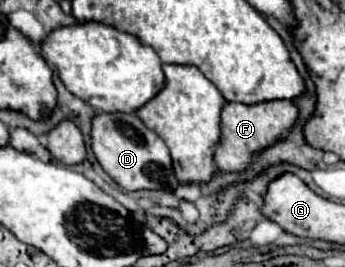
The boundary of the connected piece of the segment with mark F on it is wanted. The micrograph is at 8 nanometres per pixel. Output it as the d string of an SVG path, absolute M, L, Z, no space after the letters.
M273 100L273 102L261 102L261 104L237 104L231 102L223 108L221 114L221 126L223 136L219 146L215 148L215 164L223 172L243 172L251 166L253 154L259 150L265 150L273 146L275 142L281 142L289 136L291 128L295 126L299 118L299 108L291 100Z

